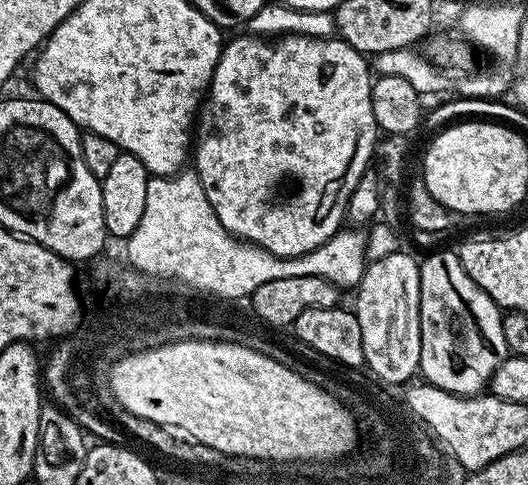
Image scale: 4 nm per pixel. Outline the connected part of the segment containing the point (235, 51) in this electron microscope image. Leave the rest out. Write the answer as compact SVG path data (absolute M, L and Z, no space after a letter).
M251 33L240 34L244 35L223 44L212 82L208 85L206 102L194 127L194 170L202 181L202 189L206 189L206 201L210 201L218 221L230 234L283 259L297 259L322 246L327 239L333 239L337 231L341 230L343 223L340 222L345 222L350 197L373 162L378 142L378 128L372 108L374 75L369 60L339 37L312 39L309 35L281 35L269 41Z

